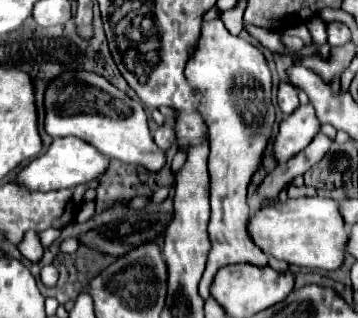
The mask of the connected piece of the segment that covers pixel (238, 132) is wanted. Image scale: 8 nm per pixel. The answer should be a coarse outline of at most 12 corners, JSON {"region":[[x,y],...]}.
{"region":[[220,18],[186,66],[210,134],[210,254],[268,266],[246,188],[274,126],[262,50]]}

